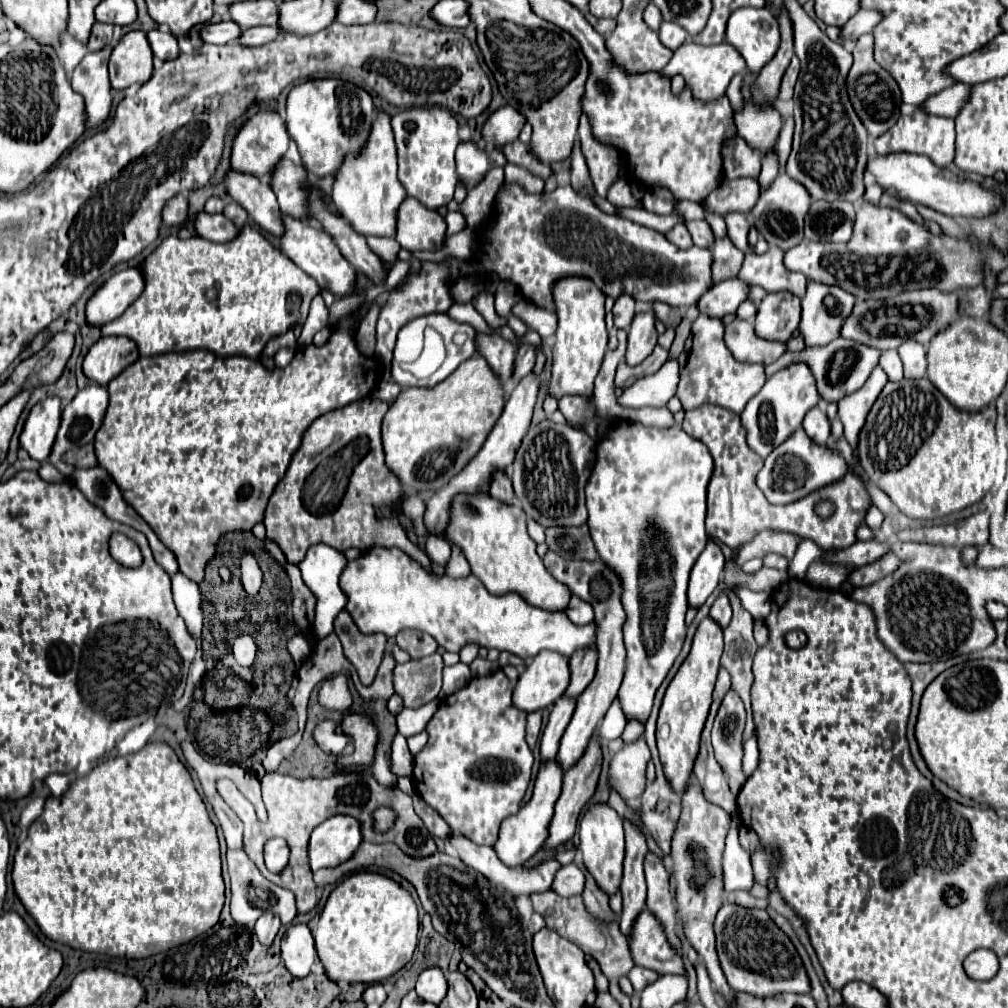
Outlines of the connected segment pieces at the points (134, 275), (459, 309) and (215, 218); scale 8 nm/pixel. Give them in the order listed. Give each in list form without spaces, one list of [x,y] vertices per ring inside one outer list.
[[[128,267],[112,275],[88,301],[86,319],[92,325],[104,325],[120,317],[144,291],[142,267]]]
[[[454,303],[446,313],[456,319],[458,323],[470,323],[474,329],[480,329],[480,331],[488,331],[492,333],[492,329],[486,325],[486,321],[478,315],[478,311],[472,307],[472,303]]]
[[[204,211],[196,217],[194,231],[202,239],[208,239],[214,243],[228,243],[228,241],[236,239],[240,233],[240,229],[234,223],[230,223],[230,219],[226,219],[226,215],[222,215],[222,213],[208,215]]]

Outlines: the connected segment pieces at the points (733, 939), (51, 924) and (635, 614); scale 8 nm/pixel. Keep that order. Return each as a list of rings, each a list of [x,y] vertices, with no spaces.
[[[724,903],[716,915],[716,951],[728,985],[738,993],[774,997],[780,993],[808,993],[808,977],[790,939],[774,925],[764,909],[746,909]]]
[[[148,743],[144,749],[140,749],[134,755],[106,759],[98,763],[88,775],[78,777],[62,797],[48,797],[42,815],[30,825],[26,841],[18,847],[14,855],[12,883],[18,899],[22,901],[30,917],[36,921],[36,925],[48,939],[68,945],[72,949],[104,953],[110,957],[126,957],[126,959],[146,959],[164,953],[172,947],[184,945],[196,939],[198,935],[204,935],[218,923],[224,905],[224,881],[220,869],[216,827],[208,817],[208,811],[190,779],[188,769],[180,763],[176,753],[166,743]]]
[[[624,419],[624,421],[616,421],[612,425],[603,439],[600,439],[596,445],[596,463],[594,463],[594,471],[590,473],[590,479],[586,483],[586,505],[588,505],[588,527],[590,527],[590,535],[592,541],[596,545],[596,551],[600,555],[600,559],[606,563],[606,567],[610,567],[610,571],[614,571],[622,583],[622,605],[626,607],[626,627],[622,627],[624,631],[624,647],[626,647],[626,673],[624,673],[624,681],[622,687],[618,691],[620,695],[620,703],[622,709],[626,713],[626,719],[638,719],[638,721],[646,721],[652,709],[652,701],[654,701],[654,693],[656,689],[662,685],[664,677],[668,675],[674,659],[678,657],[684,637],[686,637],[686,623],[684,623],[684,615],[688,609],[686,603],[686,589],[688,589],[688,575],[692,565],[696,563],[698,555],[704,551],[704,545],[708,541],[708,535],[704,531],[704,517],[706,517],[706,487],[712,475],[714,463],[712,463],[712,455],[708,451],[706,445],[702,445],[702,441],[690,437],[686,431],[682,429],[660,429],[660,427],[648,427],[642,425],[640,421],[632,421],[632,419]]]

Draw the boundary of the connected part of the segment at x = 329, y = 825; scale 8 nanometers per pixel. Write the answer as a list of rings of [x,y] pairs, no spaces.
[[[334,815],[320,823],[310,839],[310,867],[336,867],[352,857],[362,843],[360,823],[350,815]]]

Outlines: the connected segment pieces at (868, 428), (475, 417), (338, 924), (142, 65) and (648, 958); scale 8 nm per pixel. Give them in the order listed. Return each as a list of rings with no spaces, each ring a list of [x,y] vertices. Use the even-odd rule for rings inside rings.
[[[902,379],[888,383],[882,395],[878,395],[878,403],[870,409],[858,435],[856,455],[870,481],[878,485],[904,515],[912,519],[938,519],[978,503],[992,489],[998,459],[994,421],[994,405],[976,413],[962,413],[928,379]]]
[[[474,355],[474,359],[468,359],[450,375],[450,379],[444,379],[432,389],[416,389],[408,387],[400,391],[398,399],[390,405],[384,421],[382,421],[382,445],[386,453],[386,465],[388,469],[402,481],[404,489],[408,491],[438,491],[442,489],[462,467],[480,451],[482,443],[486,441],[490,429],[498,421],[502,413],[504,401],[502,401],[502,387],[498,377],[492,373],[488,363]]]
[[[360,871],[352,873],[330,893],[314,931],[316,951],[326,975],[336,983],[380,983],[402,969],[416,949],[418,907],[408,889],[394,879]]]
[[[144,31],[122,35],[110,55],[112,89],[126,89],[134,83],[146,83],[152,77],[152,49]]]
[[[648,909],[642,911],[638,919],[634,919],[634,927],[628,937],[628,947],[634,963],[640,967],[654,969],[660,975],[686,973],[682,959],[678,959],[678,955],[670,949],[660,921]]]

